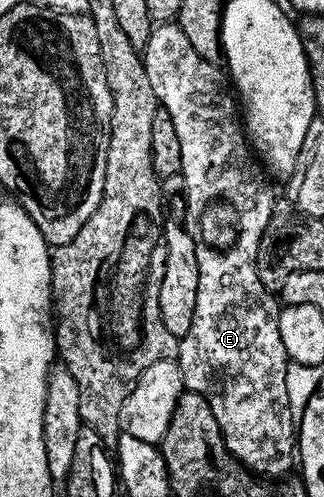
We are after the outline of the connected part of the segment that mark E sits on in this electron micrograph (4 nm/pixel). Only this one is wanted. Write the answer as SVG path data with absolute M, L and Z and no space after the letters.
M175 22L156 23L141 55L156 101L173 118L177 142L181 142L181 181L187 187L185 227L197 250L197 310L193 310L189 334L179 340L177 353L183 387L207 400L214 427L219 427L223 435L224 446L243 463L244 469L263 478L283 478L279 476L290 470L291 460L293 464L297 456L297 424L287 409L289 361L279 329L280 301L261 286L255 265L257 246L277 197L260 161L253 155L236 93L229 87L224 69L201 58Z

